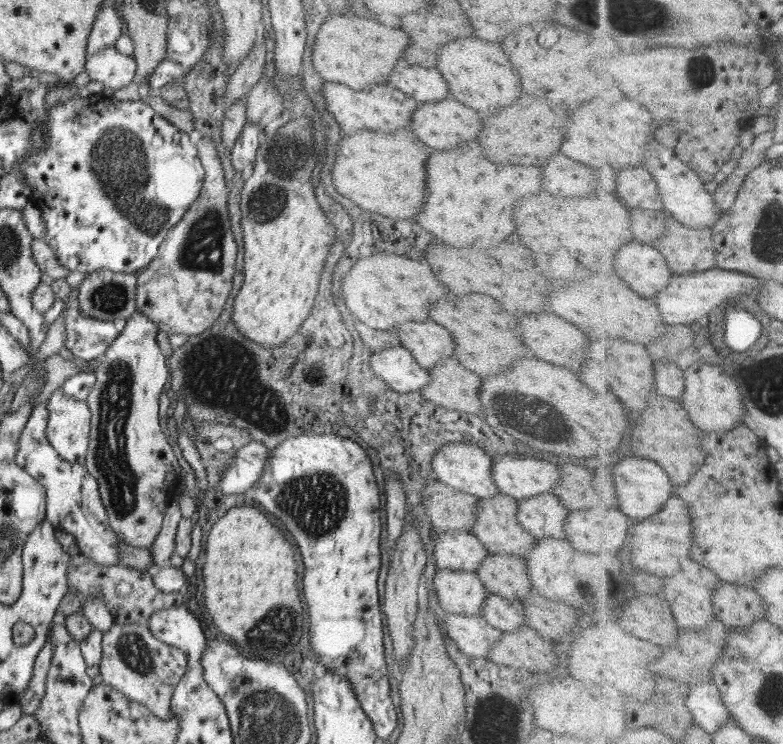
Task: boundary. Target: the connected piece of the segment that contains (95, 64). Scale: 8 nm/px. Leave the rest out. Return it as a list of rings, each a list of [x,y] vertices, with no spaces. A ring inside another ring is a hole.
[[[115,45],[104,47],[85,60],[85,71],[92,80],[92,87],[95,88],[124,88],[136,79],[136,69],[133,55],[118,52]]]

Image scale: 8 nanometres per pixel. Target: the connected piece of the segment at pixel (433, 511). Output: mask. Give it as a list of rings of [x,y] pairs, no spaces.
[[[438,480],[424,485],[422,508],[437,531],[472,532],[478,497],[456,490]]]

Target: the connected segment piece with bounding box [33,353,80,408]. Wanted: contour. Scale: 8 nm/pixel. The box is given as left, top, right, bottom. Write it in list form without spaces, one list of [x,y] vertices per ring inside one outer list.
[[[54,354],[46,359],[46,385],[41,393],[34,399],[34,407],[42,402],[50,402],[52,395],[60,391],[64,382],[72,376],[76,376],[80,369],[73,360],[64,360],[60,355]]]

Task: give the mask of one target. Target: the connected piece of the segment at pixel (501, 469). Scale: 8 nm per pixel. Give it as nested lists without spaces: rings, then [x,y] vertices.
[[[502,454],[494,457],[492,474],[494,484],[499,490],[516,500],[545,492],[552,493],[561,479],[558,466],[545,461],[544,458],[534,460],[526,455]]]

